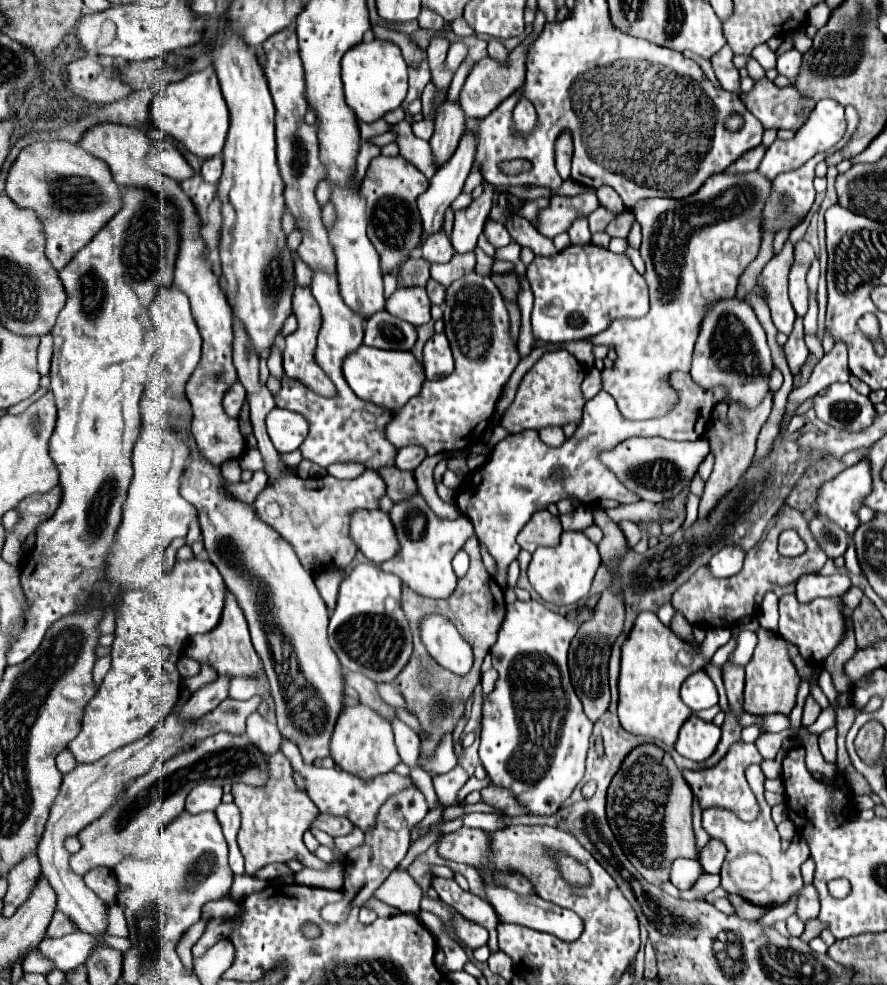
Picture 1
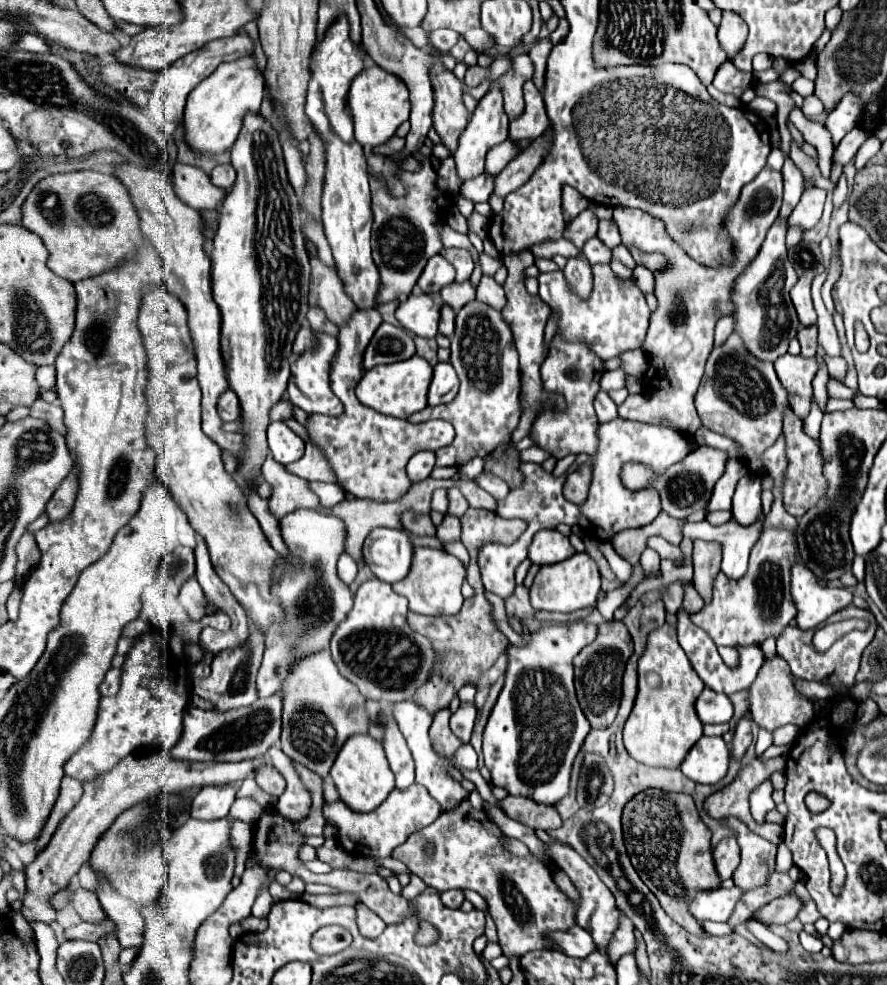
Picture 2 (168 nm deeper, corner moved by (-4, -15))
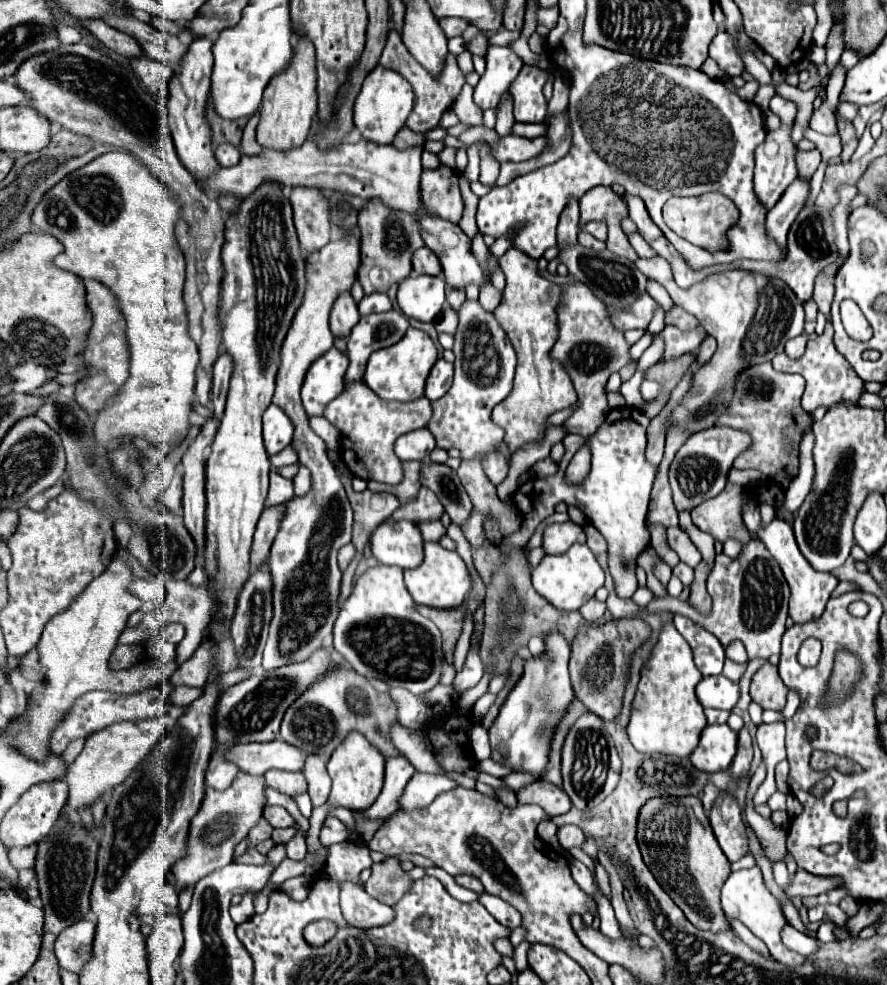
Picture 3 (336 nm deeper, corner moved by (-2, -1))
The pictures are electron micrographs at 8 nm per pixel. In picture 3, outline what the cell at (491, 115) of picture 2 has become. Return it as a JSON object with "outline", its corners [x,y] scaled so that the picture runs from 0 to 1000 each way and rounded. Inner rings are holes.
{"outline":[[[554,48],[547,60],[549,70],[536,88],[533,103],[542,111],[556,111],[563,107],[565,96],[574,92],[576,84],[585,76],[590,62],[574,48]]]}

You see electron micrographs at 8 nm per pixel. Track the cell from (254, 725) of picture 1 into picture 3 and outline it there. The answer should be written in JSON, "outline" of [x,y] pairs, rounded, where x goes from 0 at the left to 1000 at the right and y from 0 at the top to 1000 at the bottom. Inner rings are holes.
{"outline":[[[306,781],[299,785],[299,793],[303,799],[321,805],[321,807],[337,807],[342,803],[346,803],[346,793],[344,789],[335,783],[335,785],[328,785],[328,783],[315,783],[315,781]]]}

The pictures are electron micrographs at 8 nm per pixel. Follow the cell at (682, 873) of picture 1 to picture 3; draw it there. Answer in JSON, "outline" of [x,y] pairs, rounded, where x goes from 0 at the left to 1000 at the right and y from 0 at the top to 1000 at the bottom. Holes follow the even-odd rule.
{"outline":[[[851,878],[847,882],[835,882],[835,884],[829,884],[822,888],[822,892],[817,894],[815,903],[813,903],[813,921],[817,925],[820,931],[829,931],[833,933],[835,937],[840,937],[849,949],[853,949],[865,961],[867,961],[867,968],[883,976],[885,980],[903,980],[908,976],[905,970],[896,968],[896,965],[890,965],[883,957],[880,957],[880,951],[878,951],[878,945],[883,943],[883,939],[887,937],[885,931],[883,931],[883,925],[878,923],[874,911],[862,903],[860,898],[860,890],[858,890],[858,882]]]}

